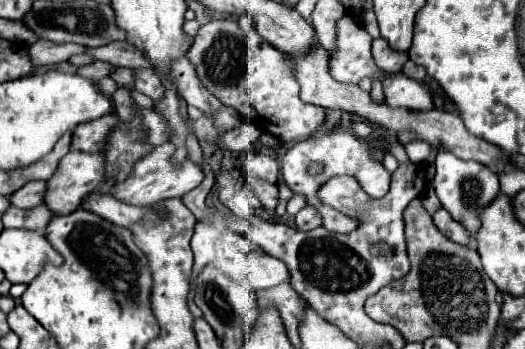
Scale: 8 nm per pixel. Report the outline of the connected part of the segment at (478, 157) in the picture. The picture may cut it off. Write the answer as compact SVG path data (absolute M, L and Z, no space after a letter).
M314 45L310 53L306 53L302 57L292 57L292 59L294 59L294 67L296 67L296 79L300 81L300 87L302 87L300 93L306 103L320 105L326 109L354 113L354 115L358 115L374 125L380 125L388 131L394 131L394 133L410 131L416 135L418 141L426 141L426 143L438 147L438 151L454 153L460 159L474 159L482 165L488 165L496 173L502 173L506 169L508 155L502 153L496 145L468 133L462 119L458 119L456 113L446 113L446 111L438 111L438 109L410 111L410 109L402 109L402 107L390 107L386 103L376 103L368 91L362 91L358 85L352 85L352 83L340 83L330 75L330 67L328 67L330 53L326 49L322 49L320 45Z

